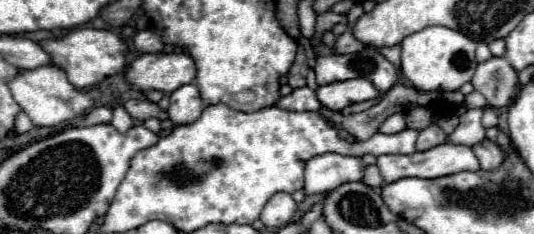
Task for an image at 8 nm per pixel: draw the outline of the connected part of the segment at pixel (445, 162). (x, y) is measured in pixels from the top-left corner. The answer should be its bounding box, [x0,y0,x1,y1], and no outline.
[377,144,479,182]

